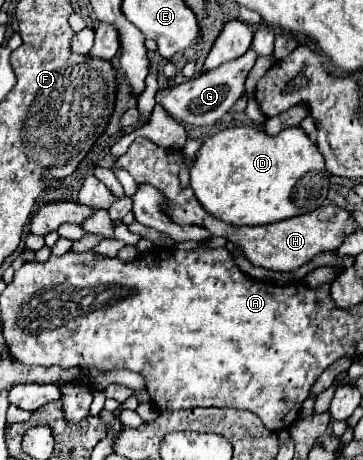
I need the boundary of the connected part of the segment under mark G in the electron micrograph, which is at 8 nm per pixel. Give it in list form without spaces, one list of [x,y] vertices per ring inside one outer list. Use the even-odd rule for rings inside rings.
[[[249,48],[241,58],[233,60],[233,62],[227,62],[209,72],[203,72],[201,76],[187,80],[175,88],[159,90],[157,104],[161,104],[181,124],[193,124],[193,126],[215,124],[245,92],[245,78],[249,74],[249,70],[253,68],[255,60],[257,60],[257,54],[253,52],[253,48]]]

